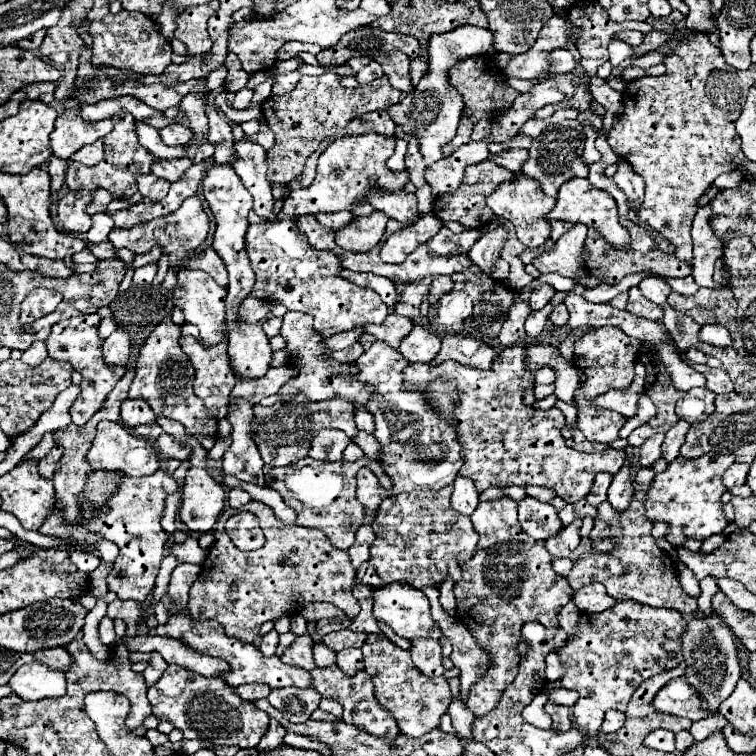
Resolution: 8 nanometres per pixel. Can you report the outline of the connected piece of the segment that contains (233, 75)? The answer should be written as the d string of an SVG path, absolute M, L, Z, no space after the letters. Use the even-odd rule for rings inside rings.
M233 52L227 54L225 66L227 66L227 72L229 72L227 78L225 78L225 88L227 88L229 92L239 92L241 88L245 88L245 84L247 84L247 80L249 80L249 74L245 74L245 70L241 68L239 58L237 58Z

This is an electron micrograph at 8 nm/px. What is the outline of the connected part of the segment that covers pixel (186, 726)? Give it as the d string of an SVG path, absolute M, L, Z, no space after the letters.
M169 664L169 668L163 672L157 686L149 688L149 702L153 706L153 714L161 720L171 720L177 730L183 732L183 738L197 738L197 740L209 740L217 746L237 746L237 748L257 748L261 736L269 728L269 716L267 712L261 712L253 706L253 702L243 700L223 678L205 678L201 674L195 674L183 666Z

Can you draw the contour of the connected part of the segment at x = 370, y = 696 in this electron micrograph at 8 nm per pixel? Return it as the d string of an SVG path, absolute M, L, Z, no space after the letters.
M333 664L333 666L327 666L327 668L313 668L311 676L313 676L313 688L319 690L319 694L323 698L333 698L343 706L343 710L345 710L343 718L341 718L343 722L347 722L351 726L357 726L361 730L369 730L369 734L381 736L381 738L395 738L399 734L397 722L391 716L391 712L383 710L379 706L379 702L375 700L373 682L371 682L371 678L369 678L369 674L365 670L361 670L353 678L349 678L349 676L341 674L341 668L337 664Z

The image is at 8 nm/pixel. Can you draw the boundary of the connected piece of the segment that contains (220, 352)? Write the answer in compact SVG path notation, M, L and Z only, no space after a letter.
M181 336L179 342L195 368L195 394L205 400L217 420L225 418L229 394L237 382L227 358L227 342L209 348L193 336Z

